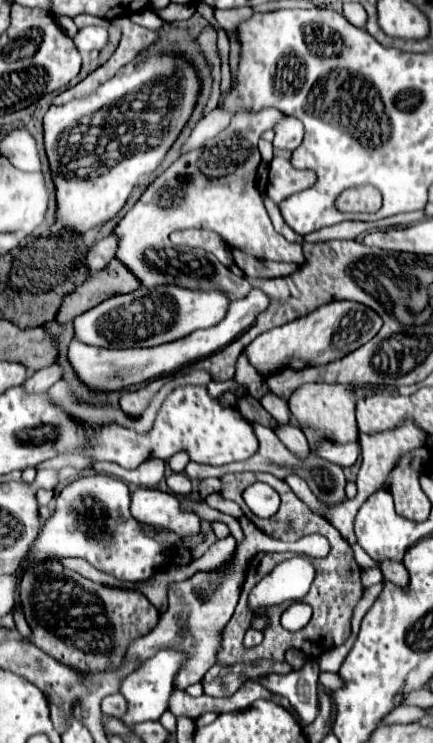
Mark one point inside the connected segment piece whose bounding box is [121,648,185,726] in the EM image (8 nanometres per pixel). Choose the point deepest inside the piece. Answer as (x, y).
(147, 690)

